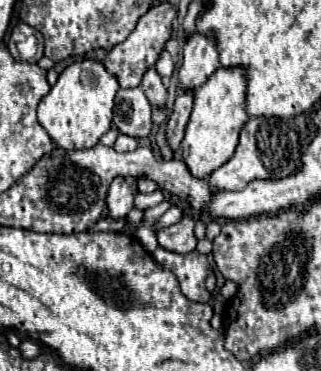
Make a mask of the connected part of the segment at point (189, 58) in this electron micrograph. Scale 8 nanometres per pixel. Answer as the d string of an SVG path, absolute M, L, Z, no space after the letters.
M190 34L184 44L184 62L178 70L178 80L182 90L200 88L212 72L220 66L218 48L214 38L206 38L204 34Z

